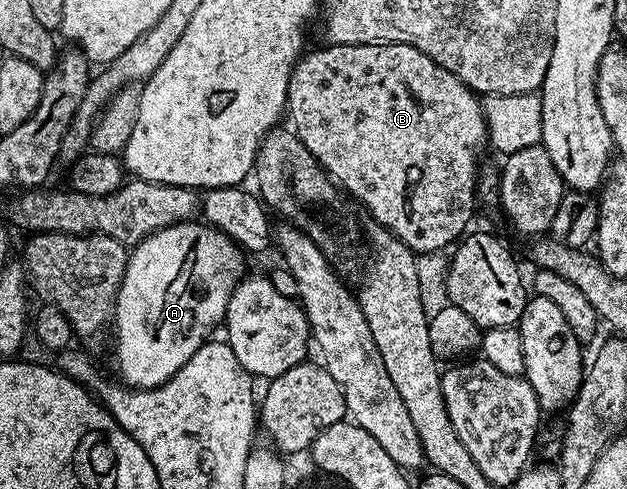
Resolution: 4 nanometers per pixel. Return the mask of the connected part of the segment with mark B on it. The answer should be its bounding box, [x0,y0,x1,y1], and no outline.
[286,43,488,251]

